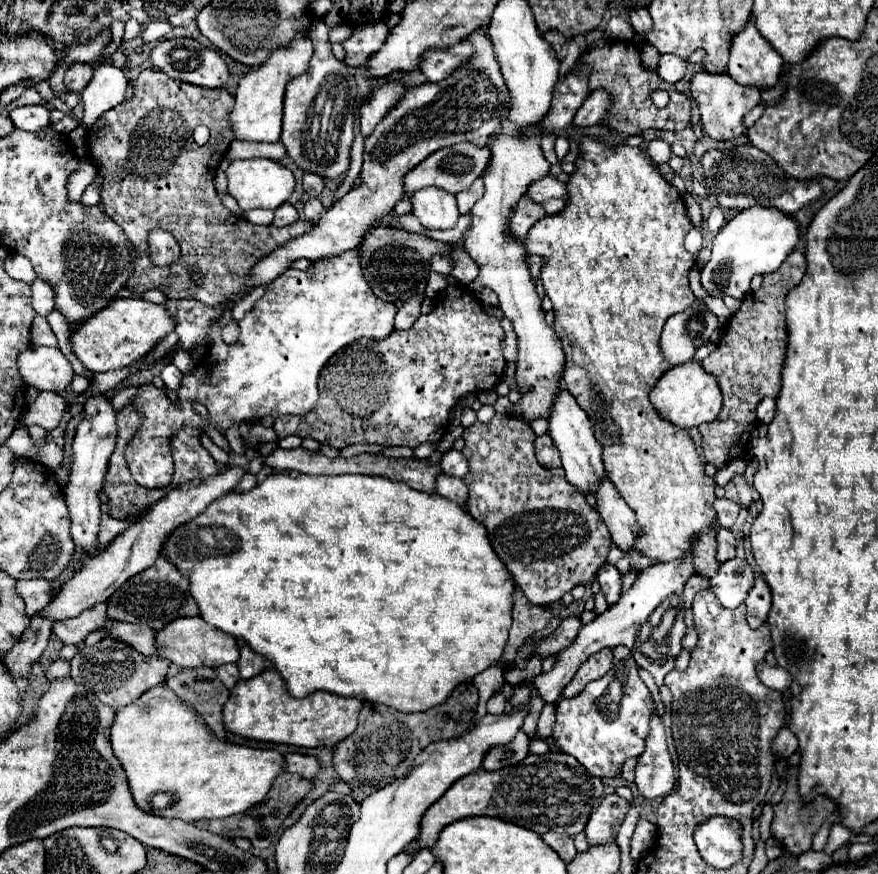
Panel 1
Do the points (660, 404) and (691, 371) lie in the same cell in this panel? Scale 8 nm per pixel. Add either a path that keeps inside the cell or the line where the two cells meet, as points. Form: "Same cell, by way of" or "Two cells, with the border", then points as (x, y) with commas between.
Same cell, by way of (679, 388)

